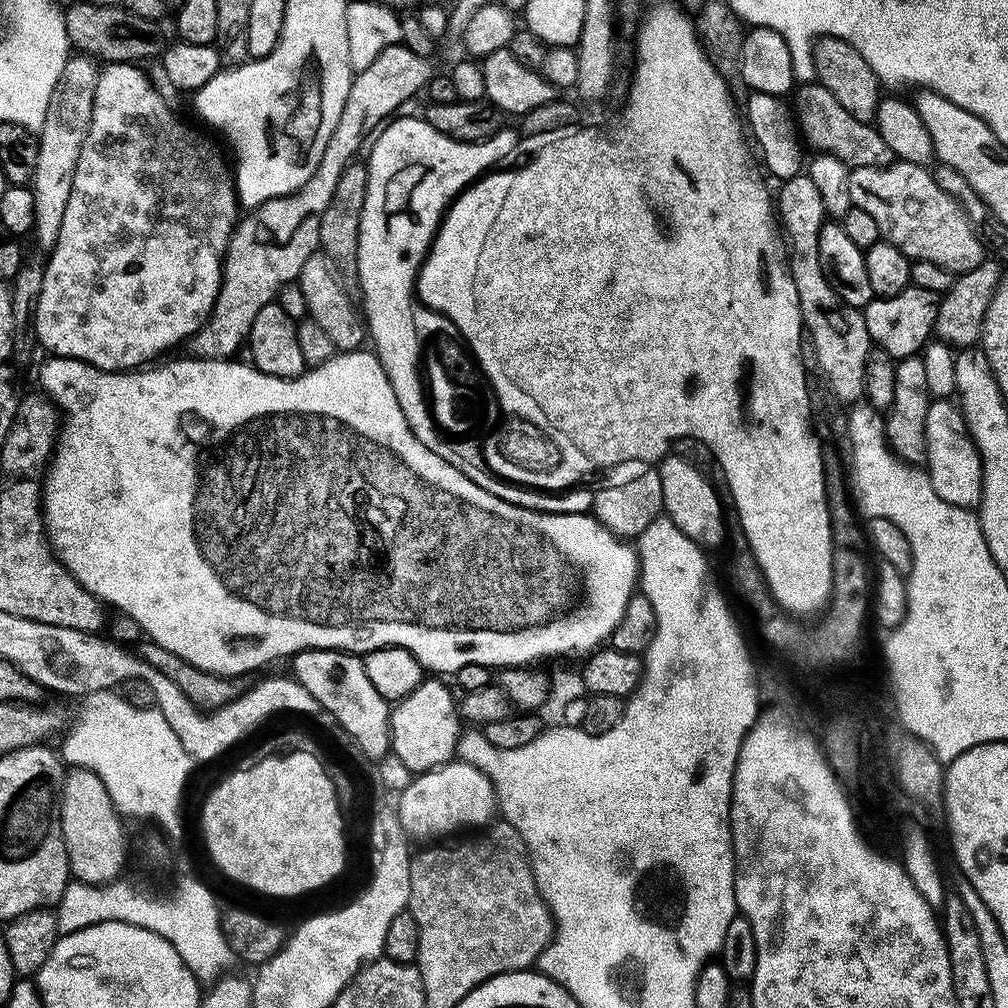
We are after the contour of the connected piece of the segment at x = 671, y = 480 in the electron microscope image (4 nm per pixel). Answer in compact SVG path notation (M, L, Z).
M669 454L659 461L658 471L662 478L663 515L705 550L716 548L724 540L724 512L720 509L720 496L712 484L691 464L680 456Z

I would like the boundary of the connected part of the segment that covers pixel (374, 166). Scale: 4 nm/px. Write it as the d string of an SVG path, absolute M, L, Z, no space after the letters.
M404 116L395 120L379 129L375 137L377 140L372 144L372 153L366 157L368 185L360 211L360 232L356 235L356 276L360 280L360 292L364 295L362 316L371 347L394 390L394 398L398 398L398 406L402 406L406 422L413 428L416 424L432 424L432 420L428 420L428 412L424 412L424 400L420 400L420 384L416 381L416 336L412 336L412 320L408 320L408 288L412 284L412 272L416 272L416 260L420 260L420 252L424 252L424 244L428 244L428 232L432 232L436 216L441 216L465 188L481 179L491 169L488 168L491 164L506 159L515 150L518 132L515 127L505 126L489 140L467 144L446 138L446 134L438 134L438 130L422 118L416 117L415 120L412 116Z

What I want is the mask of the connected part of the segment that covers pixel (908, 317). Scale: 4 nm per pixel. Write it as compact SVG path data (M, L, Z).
M909 286L893 296L875 297L862 311L873 345L886 350L893 361L898 361L923 353L936 331L939 305L940 296L937 293Z

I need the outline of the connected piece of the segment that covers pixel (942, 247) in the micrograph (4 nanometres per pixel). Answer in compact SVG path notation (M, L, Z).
M905 160L889 162L882 168L852 168L848 173L850 198L853 208L866 210L874 222L878 222L878 230L883 239L890 243L911 261L932 262L953 274L974 270L986 258L984 243L974 234L964 211L954 200L934 182L931 171L923 164L911 164Z

